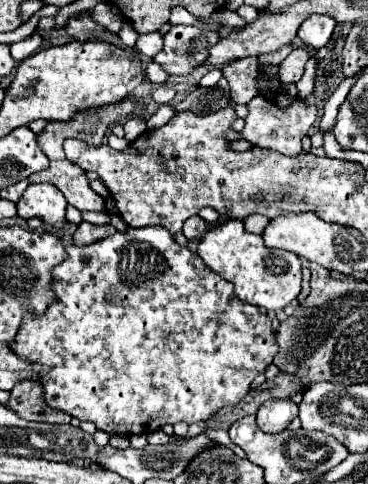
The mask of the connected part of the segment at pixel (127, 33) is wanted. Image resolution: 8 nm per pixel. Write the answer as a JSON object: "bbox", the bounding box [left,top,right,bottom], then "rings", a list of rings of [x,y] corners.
{"bbox":[119,21,137,48],"rings":[[[128,21],[123,22],[121,32],[119,32],[119,38],[123,40],[125,46],[129,46],[129,48],[135,46],[135,42],[137,42],[137,34],[135,34],[135,30],[133,30],[131,23]]]}

